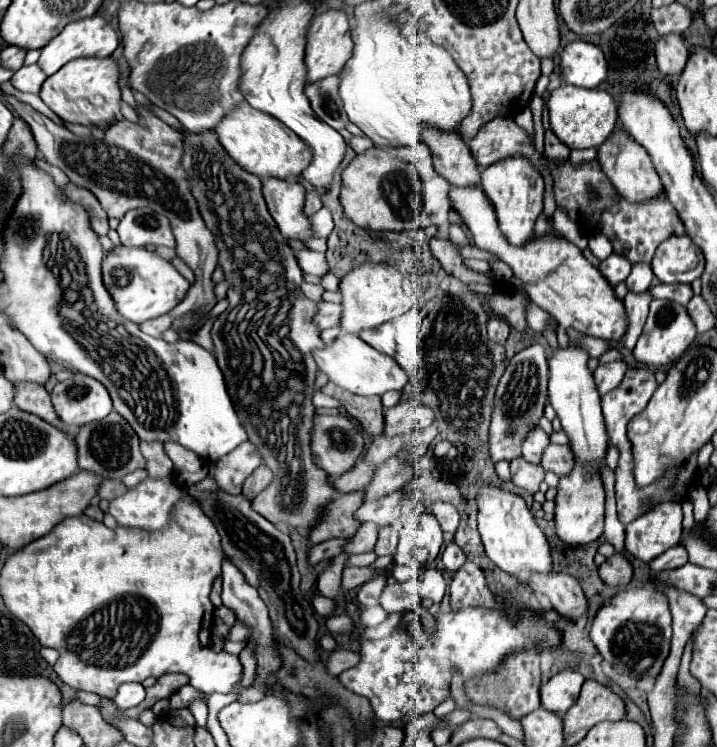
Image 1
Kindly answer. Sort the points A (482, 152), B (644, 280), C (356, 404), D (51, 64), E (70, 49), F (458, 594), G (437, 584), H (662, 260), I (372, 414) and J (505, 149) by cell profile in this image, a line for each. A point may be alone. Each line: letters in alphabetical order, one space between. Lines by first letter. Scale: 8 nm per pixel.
A J
B
C I
D E
F
G
H

